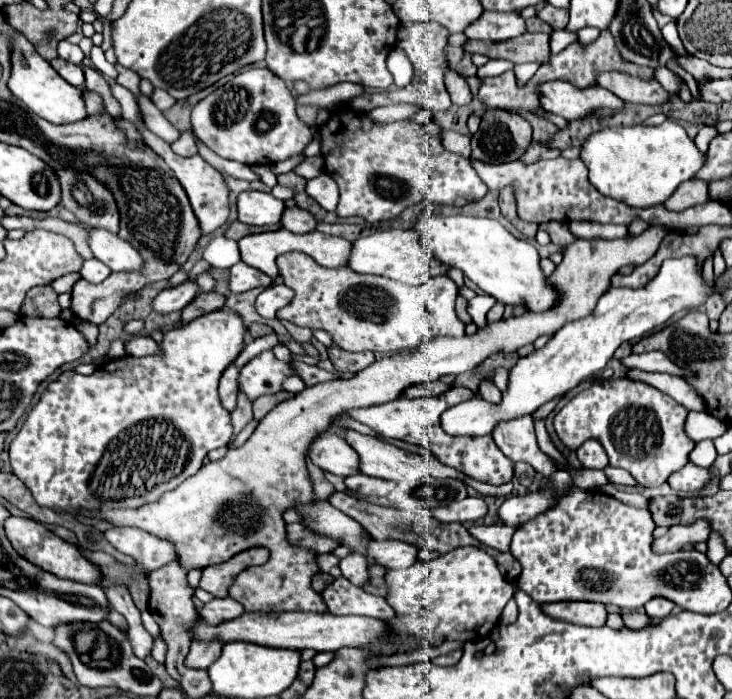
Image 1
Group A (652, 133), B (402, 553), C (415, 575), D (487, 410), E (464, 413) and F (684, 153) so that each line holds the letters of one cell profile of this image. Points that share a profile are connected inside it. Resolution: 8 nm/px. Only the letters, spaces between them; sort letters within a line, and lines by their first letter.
A F
B
C
D E

